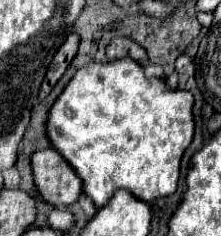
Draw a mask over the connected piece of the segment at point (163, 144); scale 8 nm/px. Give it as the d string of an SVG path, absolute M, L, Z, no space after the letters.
M115 59L109 63L89 63L79 69L63 93L49 109L47 133L51 145L69 159L69 165L83 181L83 193L97 205L107 205L115 189L127 189L141 201L155 201L169 197L177 189L179 165L183 151L193 139L193 95L189 91L171 91L165 81L157 77L145 77L143 67L129 59Z

